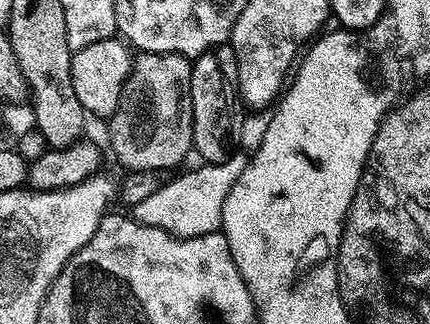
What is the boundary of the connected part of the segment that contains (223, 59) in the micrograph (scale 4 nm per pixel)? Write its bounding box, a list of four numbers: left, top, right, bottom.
[192,44,244,164]

